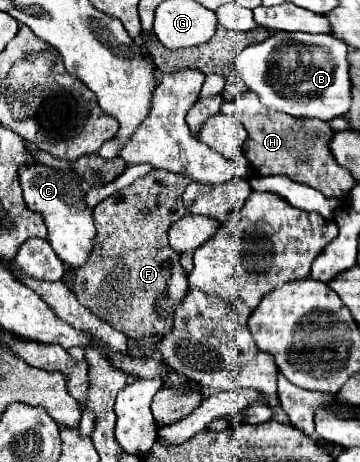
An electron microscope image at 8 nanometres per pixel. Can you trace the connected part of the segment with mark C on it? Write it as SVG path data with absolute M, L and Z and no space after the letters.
M27 166L19 168L19 180L23 188L23 196L29 210L35 210L43 216L43 222L47 226L47 240L57 254L57 258L65 264L65 268L81 268L85 260L89 260L89 254L95 246L97 228L93 222L93 208L85 204L85 194L69 174L61 174L61 170L49 168L49 166Z

